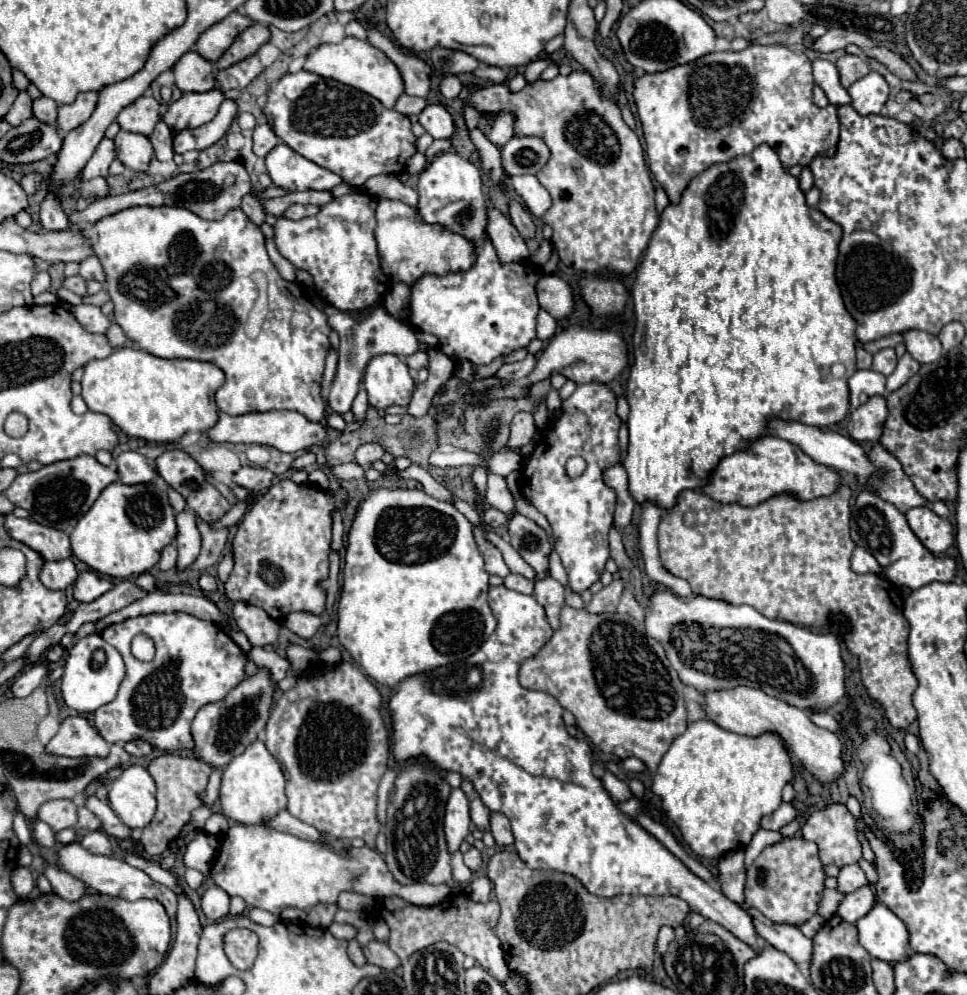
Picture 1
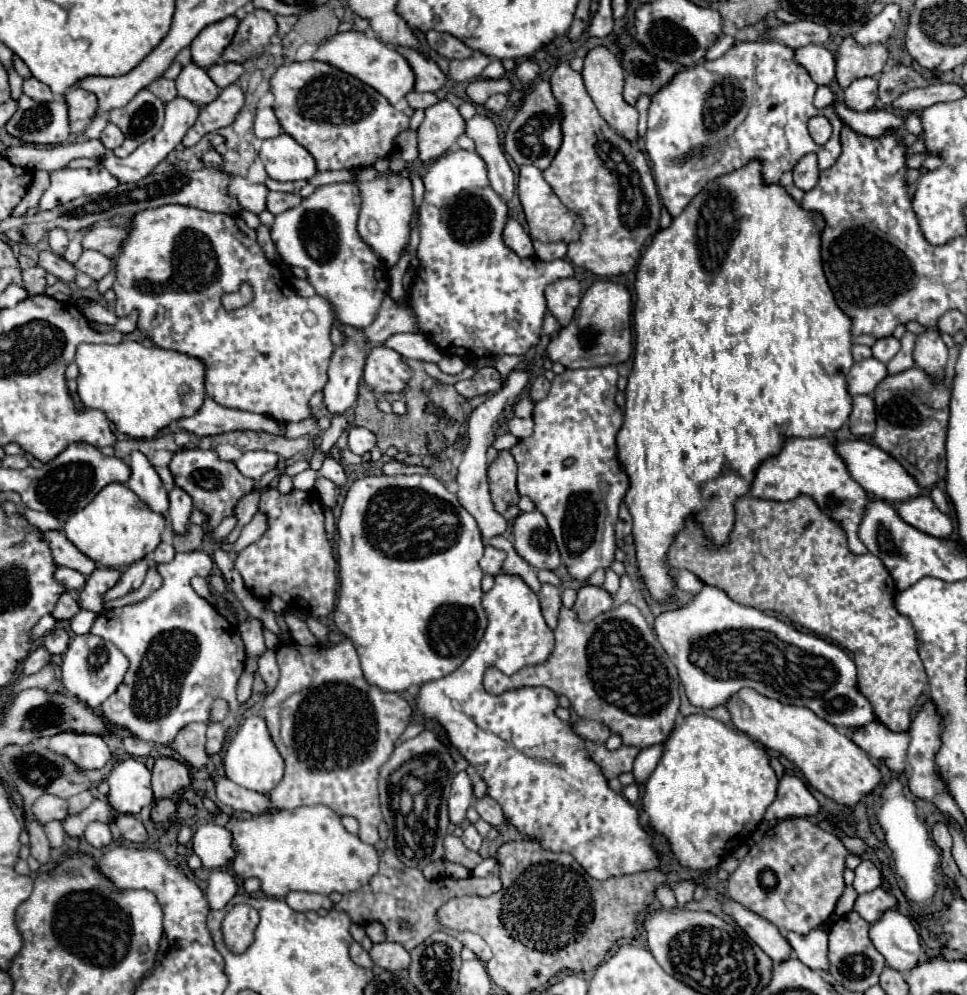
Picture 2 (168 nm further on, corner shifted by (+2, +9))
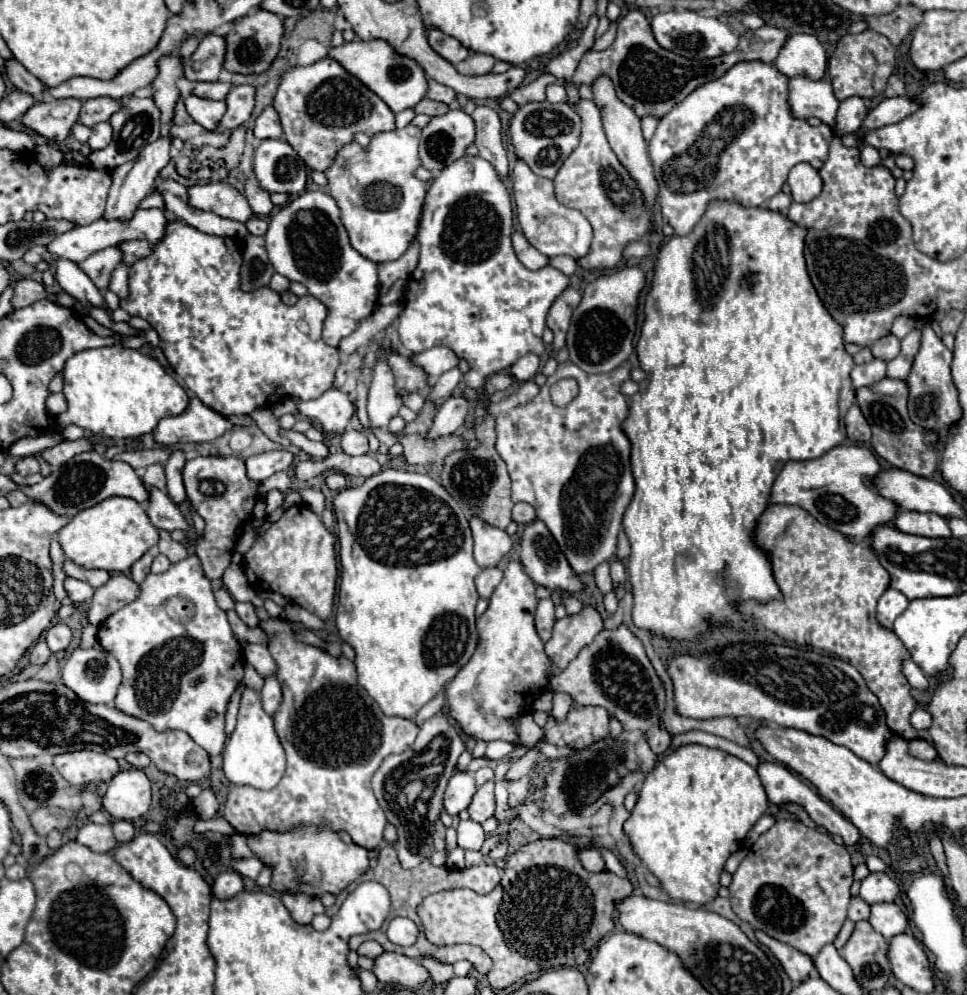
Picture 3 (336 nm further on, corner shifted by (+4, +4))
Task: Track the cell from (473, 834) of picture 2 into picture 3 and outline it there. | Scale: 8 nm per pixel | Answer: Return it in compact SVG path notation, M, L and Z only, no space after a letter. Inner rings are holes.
M473 819L459 821L457 835L459 835L459 847L461 849L475 849L475 851L479 851L483 841L485 841L483 827L477 821L473 821Z

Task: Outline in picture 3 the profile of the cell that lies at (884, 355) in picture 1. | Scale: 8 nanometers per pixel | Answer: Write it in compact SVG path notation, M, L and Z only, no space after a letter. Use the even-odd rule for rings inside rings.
M889 333L881 339L877 339L877 343L873 343L871 351L873 351L873 357L883 359L883 361L891 361L899 355L899 347L901 347L901 341L893 333Z

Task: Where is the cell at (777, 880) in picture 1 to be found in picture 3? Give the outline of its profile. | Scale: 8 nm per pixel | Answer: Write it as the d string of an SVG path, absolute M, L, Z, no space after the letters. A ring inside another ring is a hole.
M795 819L777 821L755 841L755 845L759 847L753 847L755 851L747 853L739 869L733 873L733 883L729 885L733 911L753 929L759 929L769 937L815 957L825 945L835 941L843 921L847 919L847 907L851 901L849 887L853 883L853 863L847 847L837 845L827 833L811 829Z

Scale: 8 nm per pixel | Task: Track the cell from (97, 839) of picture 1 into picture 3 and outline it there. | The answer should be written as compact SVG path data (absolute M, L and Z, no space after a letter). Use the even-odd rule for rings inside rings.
M87 823L79 829L77 843L85 845L97 853L107 853L117 847L111 825L95 825L95 823Z

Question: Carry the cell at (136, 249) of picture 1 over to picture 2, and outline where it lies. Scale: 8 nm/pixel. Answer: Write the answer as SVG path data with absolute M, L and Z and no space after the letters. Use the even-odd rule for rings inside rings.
M167 204L167 206L159 206L155 210L141 210L137 214L131 216L131 226L127 226L127 242L123 242L121 250L119 250L119 258L115 258L115 314L117 318L125 318L131 312L137 314L137 328L141 330L143 336L147 336L149 340L153 340L153 344L157 344L159 348L165 350L175 350L187 356L195 356L201 358L205 362L205 388L207 394L221 406L225 408L239 408L239 410L247 410L247 412L259 412L259 414L267 414L273 416L275 420L283 420L283 422L301 422L305 418L311 416L311 406L309 400L317 390L323 390L325 382L327 382L327 368L329 368L329 358L335 350L333 342L329 340L329 332L333 328L333 312L331 306L325 298L321 296L313 296L313 298L303 298L297 292L293 292L291 284L283 278L281 270L271 264L265 254L263 248L257 242L257 234L255 230L251 230L243 218L235 216L235 214L213 214L213 212L203 212L203 210L195 210L191 206L179 206L179 204ZM243 282L249 282L249 286L253 288L253 300L237 310L225 310L221 304L221 296L227 292L237 292L241 288ZM311 310L317 316L317 322L313 326L307 326L303 322L303 312Z

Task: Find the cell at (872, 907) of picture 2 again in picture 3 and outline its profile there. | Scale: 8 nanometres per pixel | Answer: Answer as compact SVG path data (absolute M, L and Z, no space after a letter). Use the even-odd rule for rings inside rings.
M877 903L877 905L873 905L869 923L887 941L893 939L893 935L905 933L907 927L909 927L909 919L907 919L907 915L901 911L901 907L897 903Z

